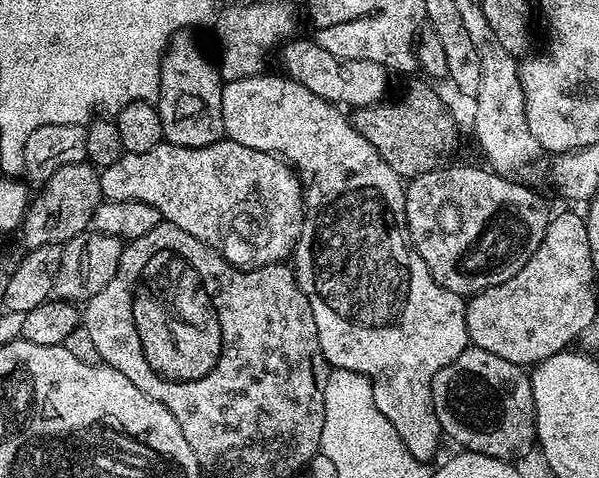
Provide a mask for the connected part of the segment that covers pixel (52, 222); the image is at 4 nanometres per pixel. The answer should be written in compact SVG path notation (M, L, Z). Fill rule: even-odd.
M86 160L57 168L57 172L53 172L53 176L49 176L38 187L39 195L30 199L21 223L24 247L27 250L36 250L45 244L62 246L63 243L73 240L73 236L77 236L82 230L88 229L103 198L99 176L100 171Z

